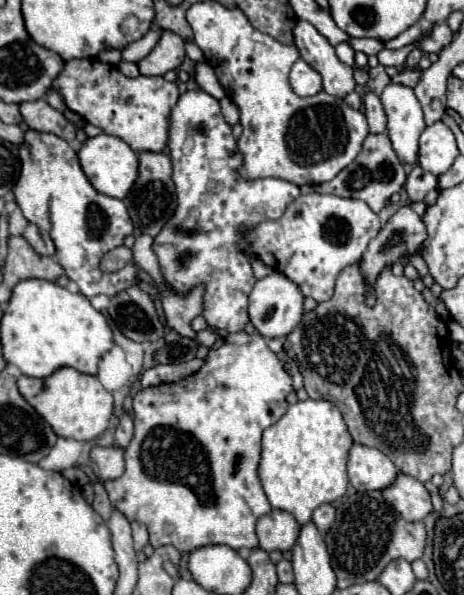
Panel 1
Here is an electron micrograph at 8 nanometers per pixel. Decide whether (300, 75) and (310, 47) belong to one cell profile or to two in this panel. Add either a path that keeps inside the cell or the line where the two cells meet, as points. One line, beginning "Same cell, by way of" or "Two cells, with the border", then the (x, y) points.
Two cells, with the border (300, 59), (303, 59), (311, 68), (319, 72), (322, 78), (322, 89)

